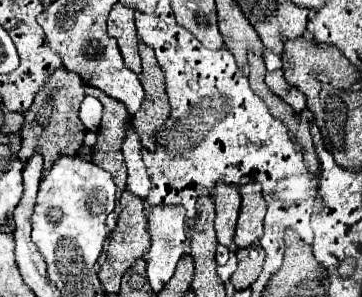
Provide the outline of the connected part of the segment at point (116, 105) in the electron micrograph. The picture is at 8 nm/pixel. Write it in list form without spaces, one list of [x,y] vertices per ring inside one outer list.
[[[86,86],[86,94],[98,98],[104,106],[104,116],[98,128],[98,142],[92,148],[92,162],[114,176],[118,201],[126,186],[126,166],[122,160],[120,146],[126,140],[126,132],[130,128],[130,114],[122,102],[106,96],[102,90],[96,90],[94,86]]]

